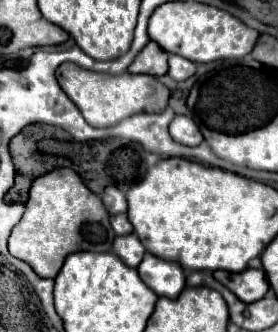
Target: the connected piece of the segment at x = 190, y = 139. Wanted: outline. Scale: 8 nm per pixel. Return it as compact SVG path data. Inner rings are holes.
M176 116L170 122L170 136L184 146L198 146L204 140L200 136L200 130L196 128L196 122L190 116Z

